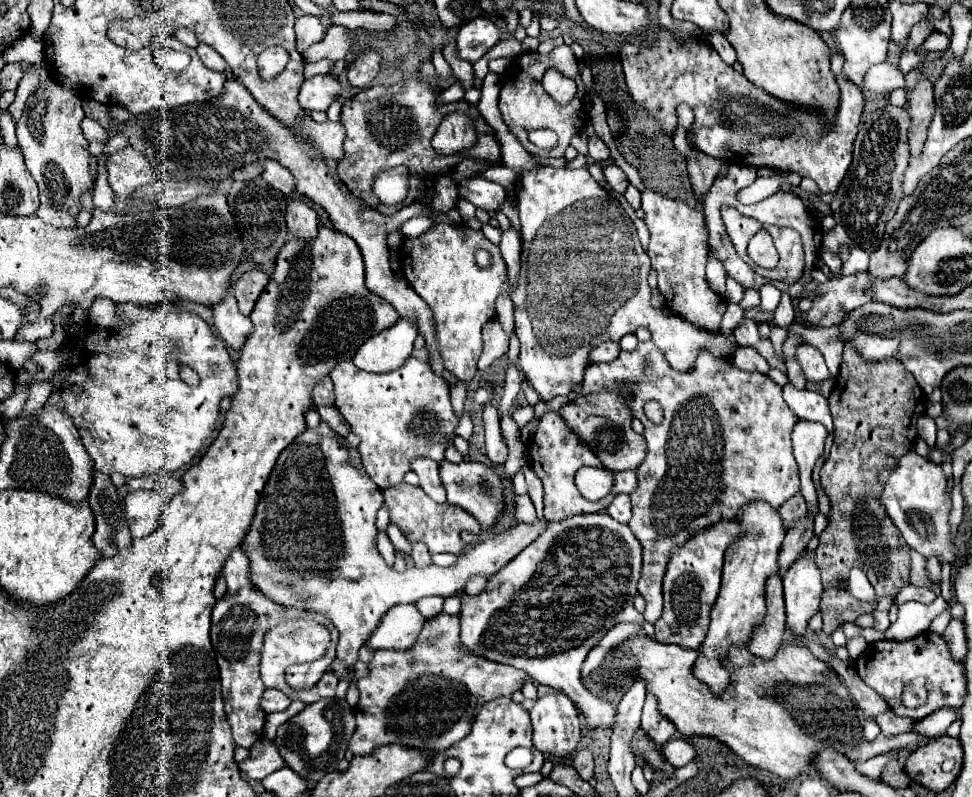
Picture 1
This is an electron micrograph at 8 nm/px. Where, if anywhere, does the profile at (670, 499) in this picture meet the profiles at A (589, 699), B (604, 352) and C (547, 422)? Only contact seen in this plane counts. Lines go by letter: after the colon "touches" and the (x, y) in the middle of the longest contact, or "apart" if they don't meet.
A: touches (641, 555)
B: touches (606, 362)
C: touches (637, 482)

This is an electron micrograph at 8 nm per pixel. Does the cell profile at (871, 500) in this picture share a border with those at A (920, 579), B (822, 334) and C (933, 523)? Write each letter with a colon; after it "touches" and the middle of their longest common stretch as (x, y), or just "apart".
A: touches (910, 566)
B: touches (840, 361)
C: touches (884, 507)

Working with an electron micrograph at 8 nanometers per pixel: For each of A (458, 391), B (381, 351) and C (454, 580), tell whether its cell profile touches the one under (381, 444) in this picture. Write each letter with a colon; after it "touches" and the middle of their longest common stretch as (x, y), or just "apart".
A: touches (451, 403)
B: touches (378, 372)
C: touches (371, 478)

